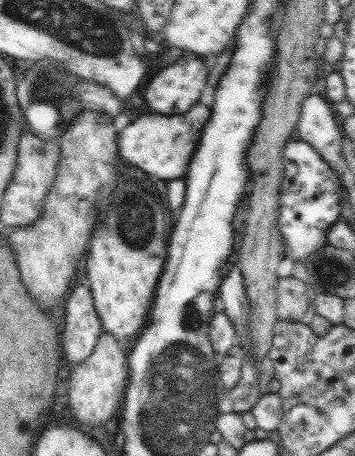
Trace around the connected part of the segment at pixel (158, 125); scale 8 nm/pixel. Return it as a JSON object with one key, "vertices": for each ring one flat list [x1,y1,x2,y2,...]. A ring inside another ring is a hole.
{"vertices":[[194,103,184,114,164,115,152,113,136,122,118,129,118,156,122,162,135,165,150,176,170,180,185,176,188,164,202,134,202,128,210,120,210,107]]}

